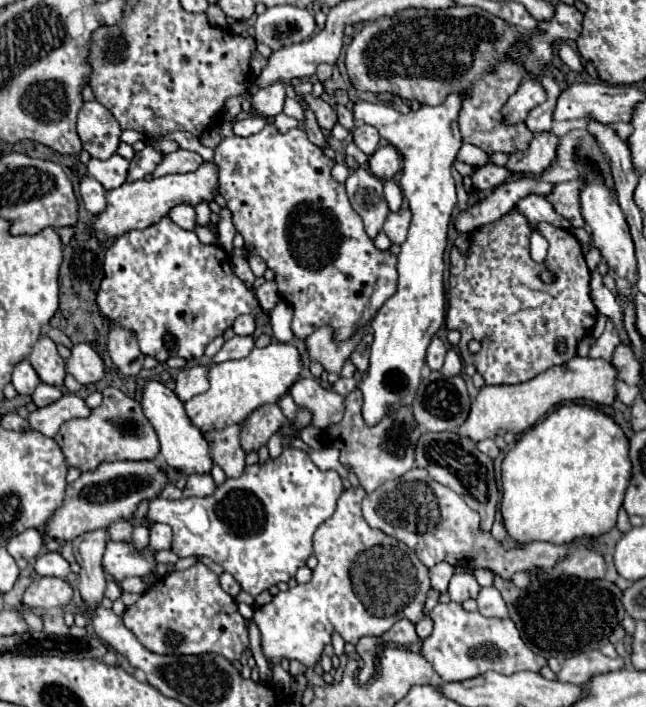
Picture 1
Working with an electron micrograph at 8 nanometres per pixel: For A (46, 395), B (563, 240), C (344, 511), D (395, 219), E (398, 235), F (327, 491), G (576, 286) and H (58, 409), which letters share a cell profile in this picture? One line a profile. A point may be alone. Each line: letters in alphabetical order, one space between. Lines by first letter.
A
B G
C
D E
F
H

